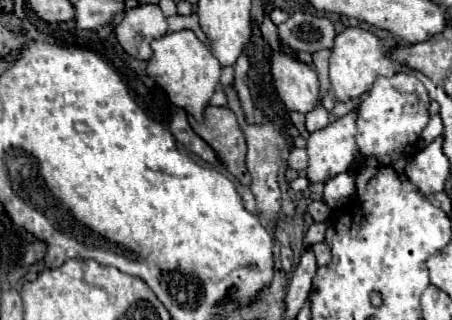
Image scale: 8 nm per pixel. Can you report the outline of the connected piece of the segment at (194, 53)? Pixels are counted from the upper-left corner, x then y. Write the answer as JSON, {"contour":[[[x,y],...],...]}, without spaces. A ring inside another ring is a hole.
{"contour":[[[192,31],[166,33],[164,37],[152,41],[152,51],[154,55],[148,61],[146,73],[152,75],[152,79],[166,91],[172,105],[194,115],[194,119],[202,119],[204,107],[208,105],[214,87],[218,85],[218,77],[222,73],[218,59],[210,53],[210,49],[204,43],[198,41],[198,37]]]}

